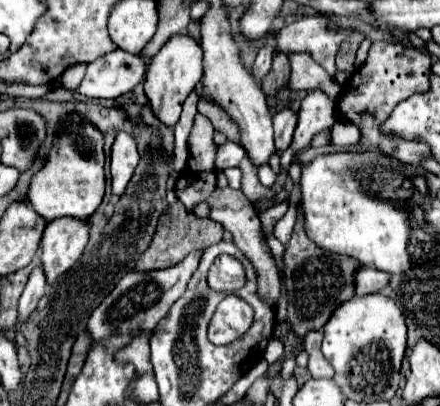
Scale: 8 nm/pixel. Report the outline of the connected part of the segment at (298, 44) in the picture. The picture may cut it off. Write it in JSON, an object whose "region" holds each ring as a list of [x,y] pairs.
{"region":[[[306,17],[298,23],[286,25],[276,35],[274,55],[276,53],[310,53],[310,57],[320,63],[336,81],[336,49],[348,35],[348,31],[330,31],[332,25],[326,19]]]}

